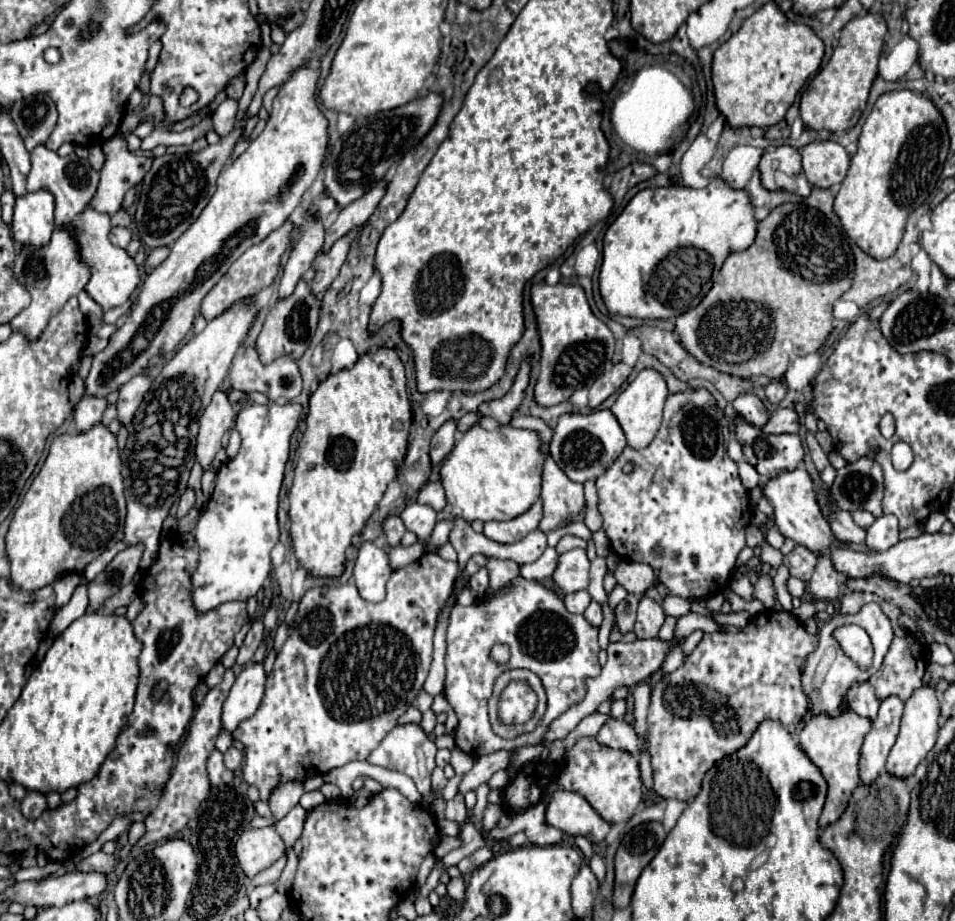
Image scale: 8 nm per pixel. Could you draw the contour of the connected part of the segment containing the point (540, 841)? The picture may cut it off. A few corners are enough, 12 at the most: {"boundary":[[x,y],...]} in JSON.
{"boundary":[[541,803],[517,813],[509,827],[491,831],[503,839],[523,831],[533,845],[555,845],[563,837],[545,823]]}

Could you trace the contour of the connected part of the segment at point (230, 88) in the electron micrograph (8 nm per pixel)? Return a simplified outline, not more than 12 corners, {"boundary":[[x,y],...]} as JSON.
{"boundary":[[245,73],[231,79],[227,96],[239,100],[245,87]]}

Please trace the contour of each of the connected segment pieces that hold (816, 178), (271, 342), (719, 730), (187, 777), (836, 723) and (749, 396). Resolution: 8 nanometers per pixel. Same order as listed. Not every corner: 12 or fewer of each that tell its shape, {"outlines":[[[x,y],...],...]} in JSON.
{"outlines":[[[841,143],[803,147],[803,173],[815,187],[845,179],[849,155]],[[301,279],[267,313],[263,363],[299,359],[317,331],[321,299]],[[793,613],[705,633],[653,687],[645,743],[663,799],[693,801],[763,719],[807,715],[815,649]],[[233,669],[189,723],[159,805],[137,845],[173,837],[209,797],[205,765]],[[841,705],[813,715],[799,745],[829,793],[819,817],[841,817],[859,785],[857,763],[871,719]],[[753,393],[733,401],[737,415],[757,427],[769,421],[767,407]]]}

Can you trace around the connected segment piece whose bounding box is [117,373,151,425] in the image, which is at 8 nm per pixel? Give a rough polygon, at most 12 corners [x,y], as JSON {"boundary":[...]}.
{"boundary":[[139,373],[121,387],[117,417],[131,423],[151,377]]}

